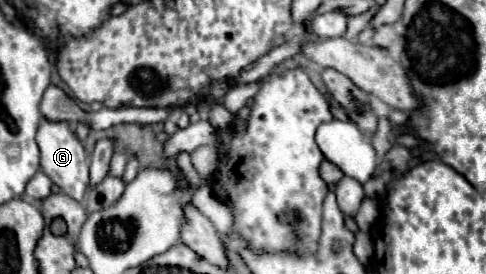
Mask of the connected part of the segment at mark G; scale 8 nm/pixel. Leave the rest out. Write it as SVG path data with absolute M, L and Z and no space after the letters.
M42 119L40 127L38 127L38 135L36 135L42 159L40 159L40 167L42 171L60 187L62 193L70 195L74 201L82 203L84 193L88 189L88 155L84 151L84 145L80 143L80 139L74 133L74 127L70 123L52 123Z

